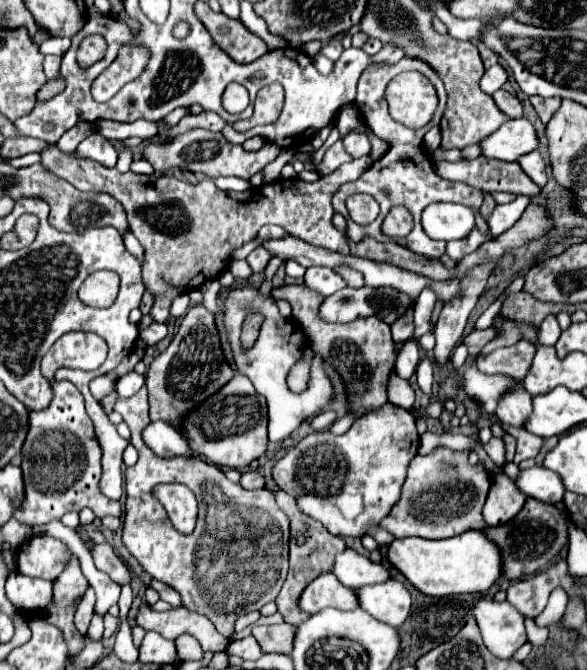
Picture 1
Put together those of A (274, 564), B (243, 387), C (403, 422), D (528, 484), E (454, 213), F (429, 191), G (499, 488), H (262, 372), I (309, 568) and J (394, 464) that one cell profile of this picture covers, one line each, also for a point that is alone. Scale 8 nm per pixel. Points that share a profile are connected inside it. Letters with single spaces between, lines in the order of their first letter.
A
B
C J
D
E
F
G
H
I

